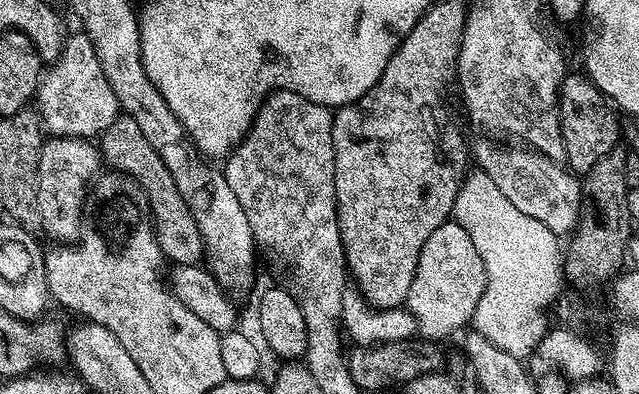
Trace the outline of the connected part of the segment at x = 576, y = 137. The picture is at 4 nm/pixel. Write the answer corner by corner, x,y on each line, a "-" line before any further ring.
564,74
563,83
559,87
559,120
566,166
572,172
585,173
593,169
593,165
597,165
597,161
601,161
605,153
620,146
621,131
619,135
618,119
620,116
613,110
607,96
599,92
595,82
587,78
586,74
578,74

